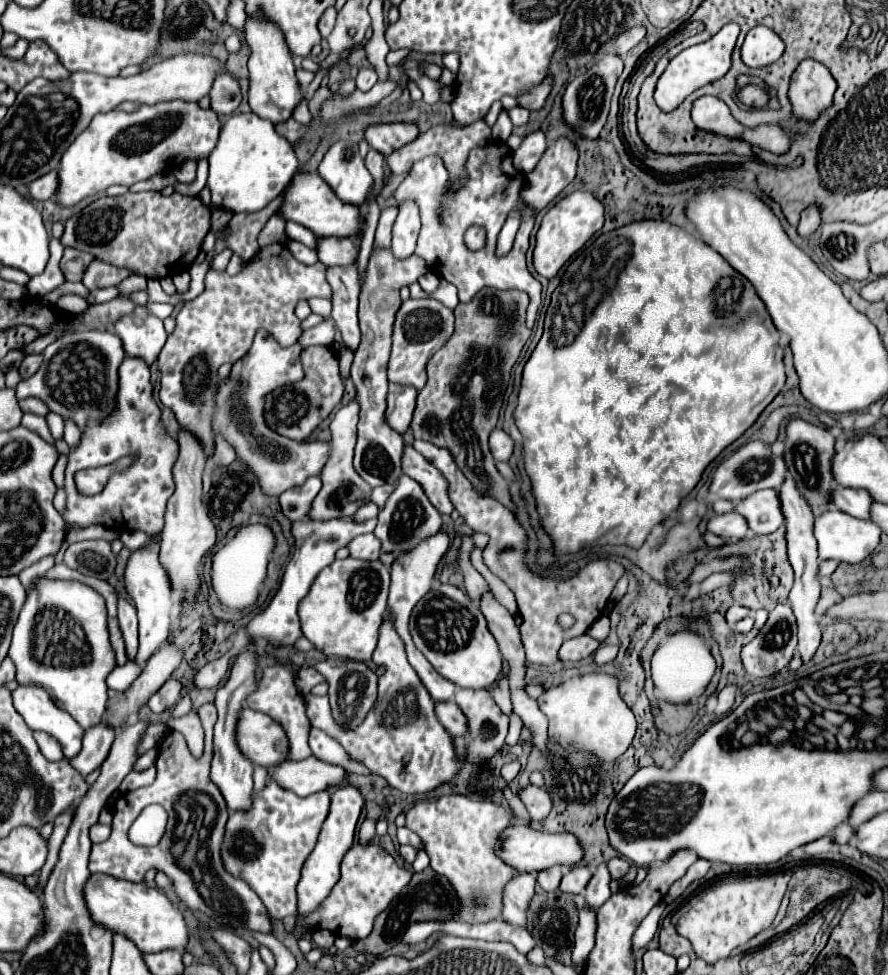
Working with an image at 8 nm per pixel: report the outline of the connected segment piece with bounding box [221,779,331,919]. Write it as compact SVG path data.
M267 779L261 791L253 793L253 805L247 811L233 811L227 821L221 857L229 873L245 879L265 903L269 917L283 919L295 915L297 893L295 885L301 867L317 843L319 829L329 815L331 795L327 791L299 797L283 789L273 779Z

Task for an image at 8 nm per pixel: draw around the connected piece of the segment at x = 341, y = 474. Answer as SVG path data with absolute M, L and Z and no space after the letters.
M351 401L349 405L341 407L335 413L335 419L331 421L331 457L325 463L323 471L321 471L321 481L323 487L317 493L317 497L311 503L311 511L307 515L307 519L311 521L329 521L329 519L341 519L341 517L353 517L357 507L365 505L369 501L371 495L371 487L357 475L357 471L353 469L353 449L355 449L355 437L357 437L357 401Z

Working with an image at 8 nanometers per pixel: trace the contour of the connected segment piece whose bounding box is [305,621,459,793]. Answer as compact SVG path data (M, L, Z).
M385 621L379 631L379 643L373 657L379 667L379 699L367 713L365 721L357 729L345 729L333 719L329 697L309 693L305 695L305 707L311 725L343 743L349 755L357 755L361 763L365 763L373 773L385 777L389 785L401 793L425 793L445 781L451 781L459 769L459 761L455 759L451 745L453 739L437 721L433 699L429 699L429 693L417 679L417 673L407 663L403 643L389 621Z

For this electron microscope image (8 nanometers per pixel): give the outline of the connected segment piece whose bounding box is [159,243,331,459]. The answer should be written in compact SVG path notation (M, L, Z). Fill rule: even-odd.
M271 243L261 247L235 277L209 271L205 277L205 291L183 303L177 315L177 327L159 353L159 399L175 413L181 429L199 439L209 459L215 453L213 415L219 367L239 361L249 351L259 329L273 335L281 347L297 343L303 329L301 319L295 315L295 305L301 299L331 297L325 269L323 263L303 265L283 243Z

